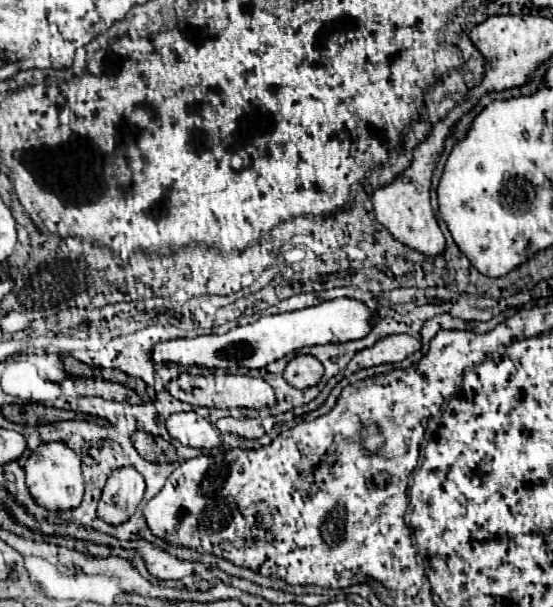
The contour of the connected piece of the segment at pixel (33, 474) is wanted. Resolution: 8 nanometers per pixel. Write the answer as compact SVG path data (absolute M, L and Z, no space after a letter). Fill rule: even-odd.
M61 442L41 444L27 460L27 486L33 500L47 510L73 510L83 500L83 476L79 456Z

